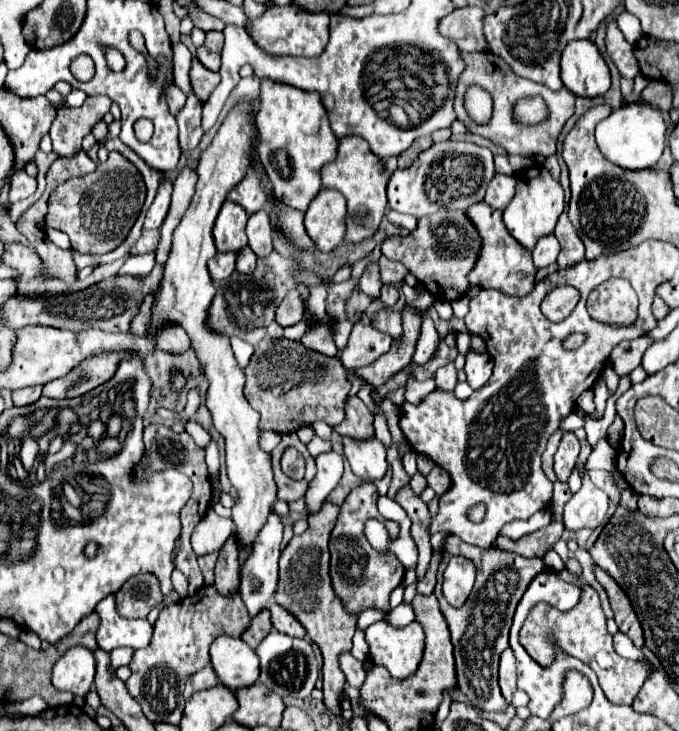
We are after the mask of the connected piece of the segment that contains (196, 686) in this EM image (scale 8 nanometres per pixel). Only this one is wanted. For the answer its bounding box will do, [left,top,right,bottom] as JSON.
[183,665,219,699]

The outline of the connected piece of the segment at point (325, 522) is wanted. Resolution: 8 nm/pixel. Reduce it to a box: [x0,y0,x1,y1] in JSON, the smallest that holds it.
[275,503,357,715]

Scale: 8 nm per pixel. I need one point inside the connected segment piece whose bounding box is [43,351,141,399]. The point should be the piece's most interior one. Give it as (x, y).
(98, 369)

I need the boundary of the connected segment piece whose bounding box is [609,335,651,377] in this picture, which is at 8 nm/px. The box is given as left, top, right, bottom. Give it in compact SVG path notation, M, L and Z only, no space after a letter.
M647 335L635 339L635 341L621 341L609 355L609 361L613 369L617 371L619 377L631 373L639 363L645 353L645 349L651 345L651 339Z

